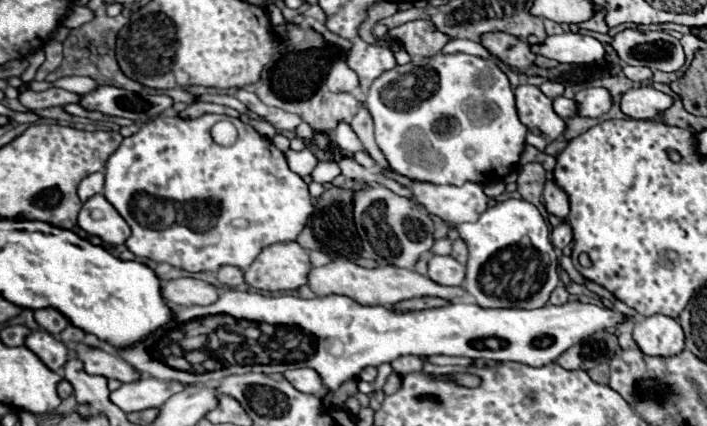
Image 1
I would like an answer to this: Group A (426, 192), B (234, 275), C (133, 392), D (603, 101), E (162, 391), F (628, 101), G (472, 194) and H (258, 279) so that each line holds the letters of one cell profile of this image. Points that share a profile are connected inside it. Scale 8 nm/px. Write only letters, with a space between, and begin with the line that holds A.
A G
B
C E
D
F
H

